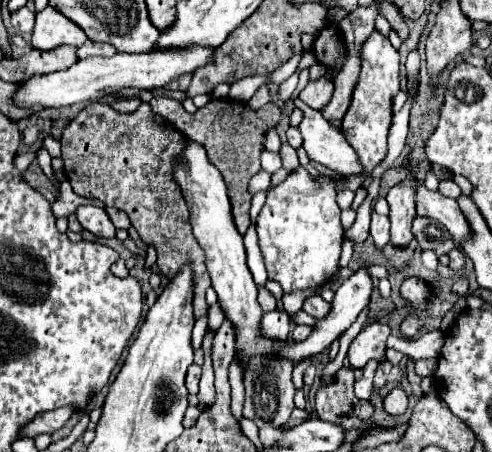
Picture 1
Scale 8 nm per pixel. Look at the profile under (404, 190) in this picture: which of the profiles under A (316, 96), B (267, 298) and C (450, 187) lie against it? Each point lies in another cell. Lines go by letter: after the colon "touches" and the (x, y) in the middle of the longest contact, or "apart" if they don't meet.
A: apart
B: apart
C: apart

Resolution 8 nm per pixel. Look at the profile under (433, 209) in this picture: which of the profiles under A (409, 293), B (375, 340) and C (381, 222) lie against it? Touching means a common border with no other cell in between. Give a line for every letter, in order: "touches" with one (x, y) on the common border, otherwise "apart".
A: apart
B: apart
C: apart

